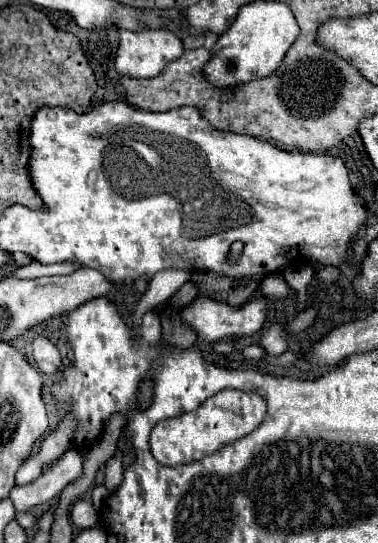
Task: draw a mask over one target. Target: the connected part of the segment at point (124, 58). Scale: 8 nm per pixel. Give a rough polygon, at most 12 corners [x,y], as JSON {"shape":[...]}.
{"shape":[[119,32],[119,76],[155,78],[183,54],[171,32]]}

